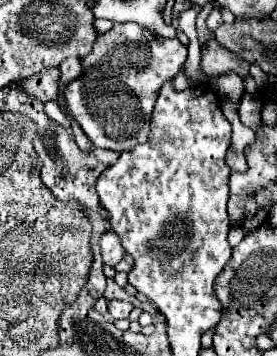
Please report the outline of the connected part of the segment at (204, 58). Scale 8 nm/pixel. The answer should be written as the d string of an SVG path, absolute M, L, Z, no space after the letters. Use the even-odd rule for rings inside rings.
M211 39L207 43L207 49L201 53L201 71L213 79L231 71L235 71L243 79L249 77L249 65L239 57L235 57L225 47L217 45L215 39Z

